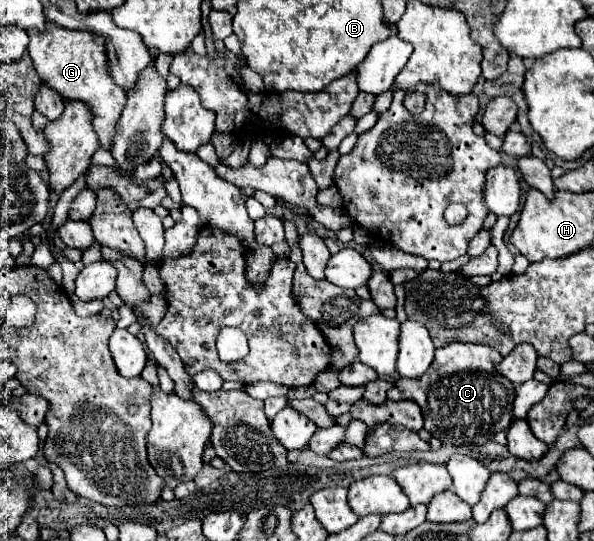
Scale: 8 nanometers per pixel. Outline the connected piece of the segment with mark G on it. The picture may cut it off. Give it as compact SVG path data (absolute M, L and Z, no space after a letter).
M48 23L44 31L28 31L28 37L28 53L42 83L60 93L66 101L76 99L86 103L92 113L92 127L100 139L100 147L110 151L116 133L116 121L126 105L126 91L116 85L108 73L104 39L88 31L72 31L52 23Z

